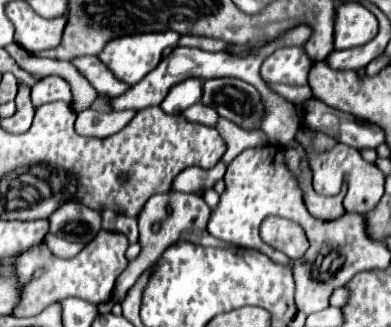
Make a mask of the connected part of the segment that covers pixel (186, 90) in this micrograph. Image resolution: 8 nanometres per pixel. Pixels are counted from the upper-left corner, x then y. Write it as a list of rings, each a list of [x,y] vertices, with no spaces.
[[[189,77],[189,79],[185,79],[185,81],[171,87],[169,95],[161,103],[161,109],[165,113],[181,113],[181,111],[185,111],[191,105],[201,101],[201,89],[203,89],[203,81],[199,77]]]

